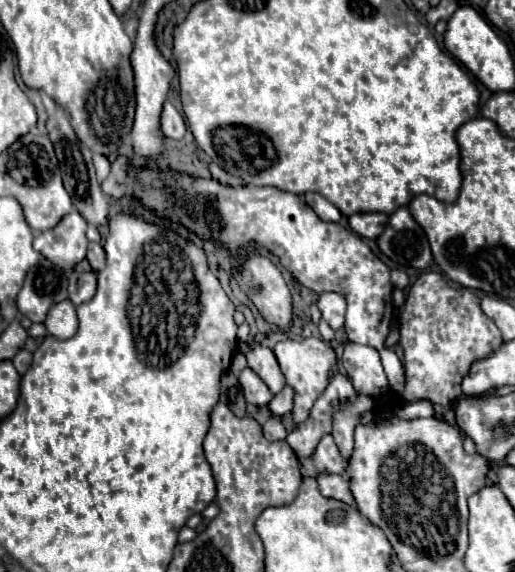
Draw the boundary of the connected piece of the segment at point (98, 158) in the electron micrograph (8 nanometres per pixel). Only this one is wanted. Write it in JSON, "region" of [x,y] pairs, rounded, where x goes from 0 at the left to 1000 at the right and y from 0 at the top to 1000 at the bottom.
{"region":[[[188,269],[181,273],[181,287],[186,297],[188,313],[198,320],[214,299],[214,283],[208,274]]]}

